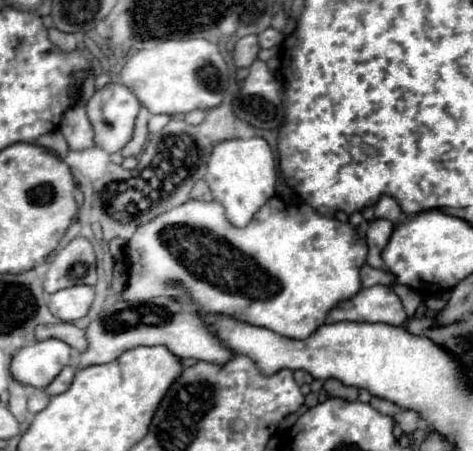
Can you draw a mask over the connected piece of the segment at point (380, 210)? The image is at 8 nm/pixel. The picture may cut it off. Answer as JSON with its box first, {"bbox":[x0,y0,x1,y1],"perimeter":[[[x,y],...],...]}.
{"bbox":[361,196,401,222],"perimeter":[[[383,196],[375,206],[363,208],[361,214],[363,214],[365,220],[369,220],[369,218],[389,218],[391,222],[397,222],[399,216],[401,216],[401,208],[391,196]]]}

